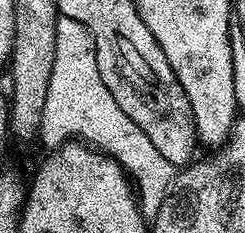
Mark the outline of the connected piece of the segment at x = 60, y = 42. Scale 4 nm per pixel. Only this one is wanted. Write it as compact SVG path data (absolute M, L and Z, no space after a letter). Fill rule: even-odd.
M62 17L55 20L55 56L53 57L53 73L49 77L49 93L45 97L45 109L41 117L38 138L43 139L47 149L59 149L68 141L79 141L83 138L84 144L90 145L96 152L110 157L129 176L134 190L137 192L137 202L144 216L153 217L166 197L168 190L177 174L172 160L161 154L153 146L153 138L127 116L125 109L113 101L109 89L105 89L105 81L101 81L101 73L97 69L97 57L93 37L81 25L72 19Z

